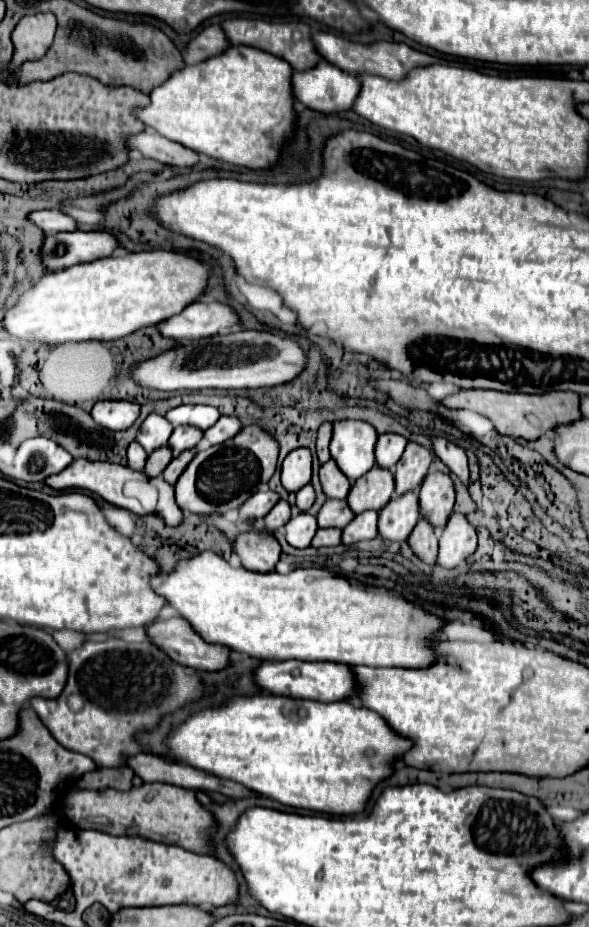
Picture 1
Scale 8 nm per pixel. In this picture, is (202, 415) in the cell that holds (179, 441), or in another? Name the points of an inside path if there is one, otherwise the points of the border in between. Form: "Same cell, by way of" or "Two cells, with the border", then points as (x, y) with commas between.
Two cells, with the border (174, 427), (180, 425), (191, 425), (200, 428), (202, 431), (204, 431)

